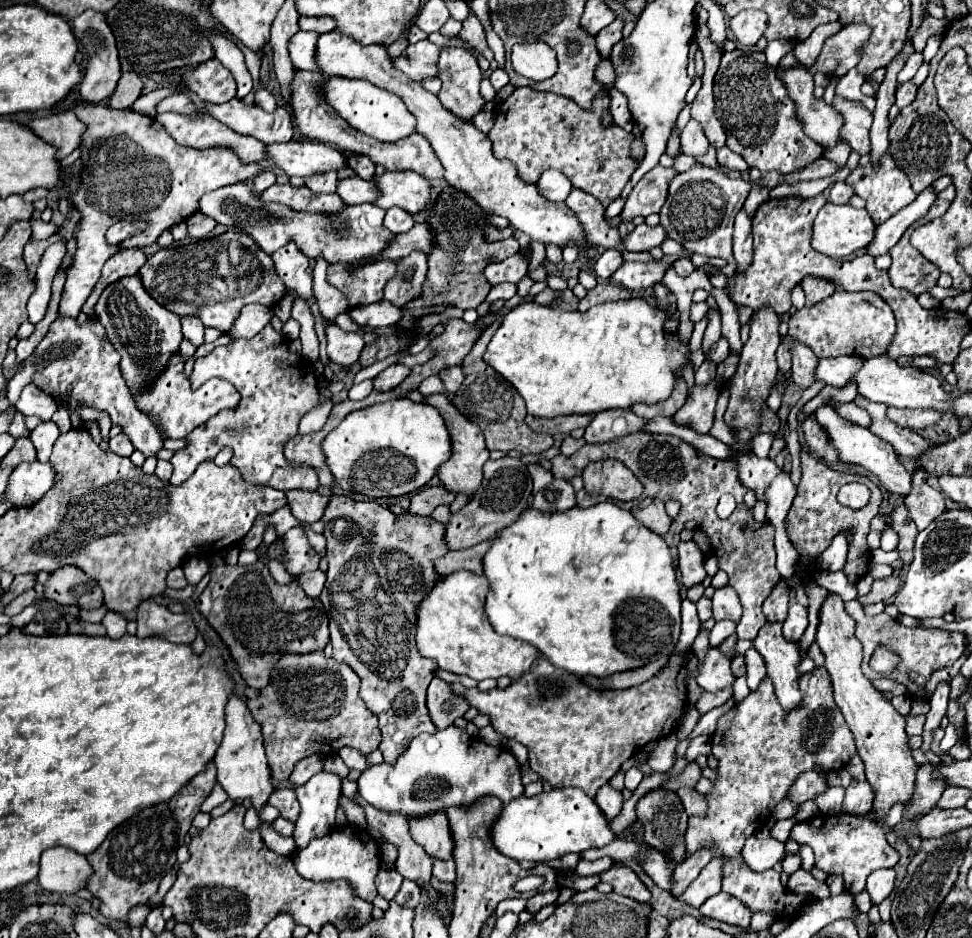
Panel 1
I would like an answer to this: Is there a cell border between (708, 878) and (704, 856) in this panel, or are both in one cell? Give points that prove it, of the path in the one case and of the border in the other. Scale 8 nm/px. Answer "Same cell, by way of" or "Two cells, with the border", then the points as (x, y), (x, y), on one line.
Two cells, with the border (684, 892), (699, 876), (699, 873), (703, 870), (703, 867), (706, 867), (707, 863), (710, 863), (714, 858), (722, 858)

